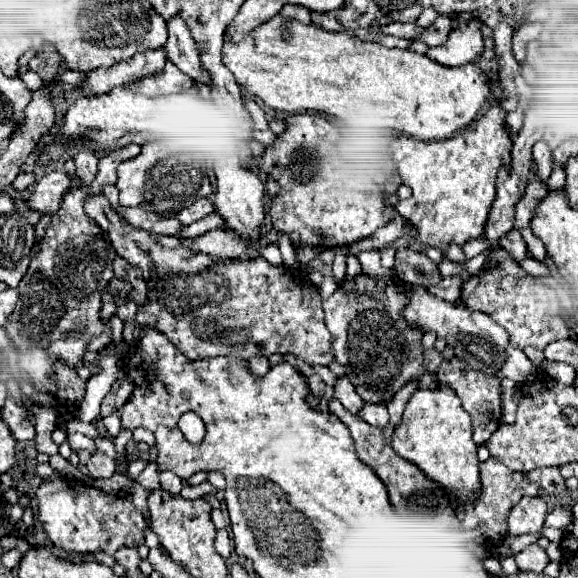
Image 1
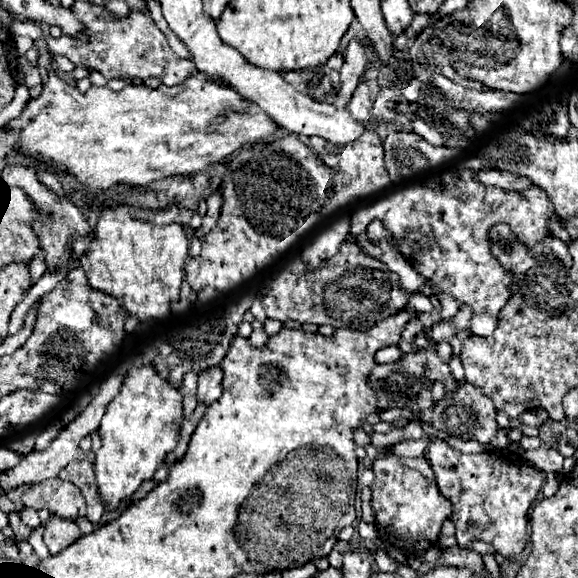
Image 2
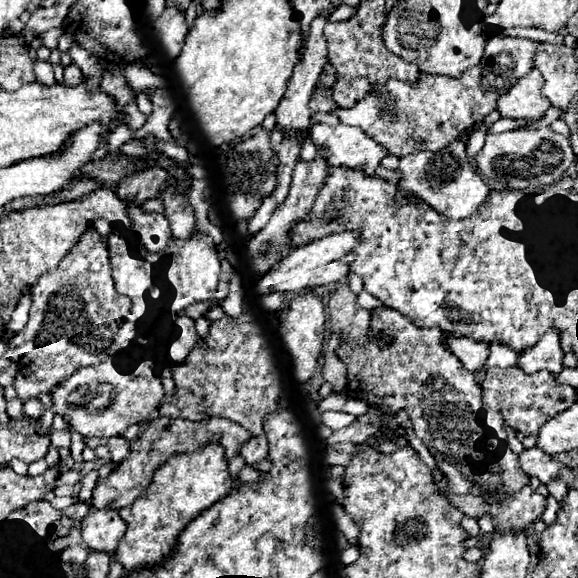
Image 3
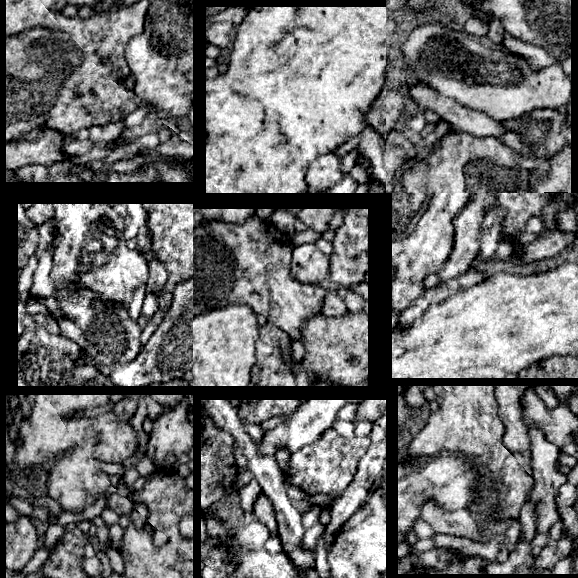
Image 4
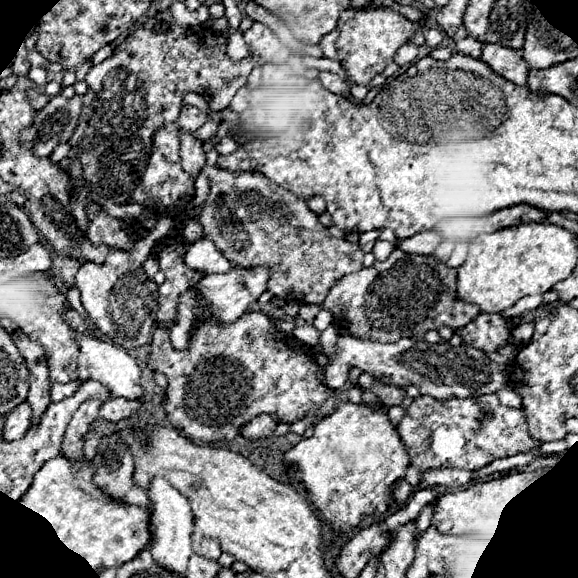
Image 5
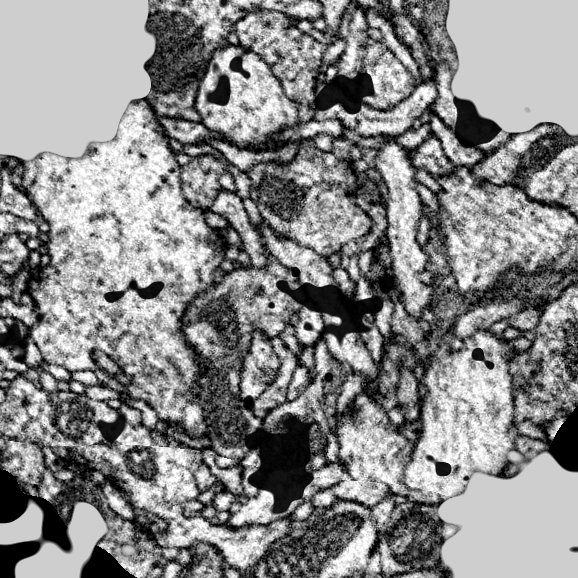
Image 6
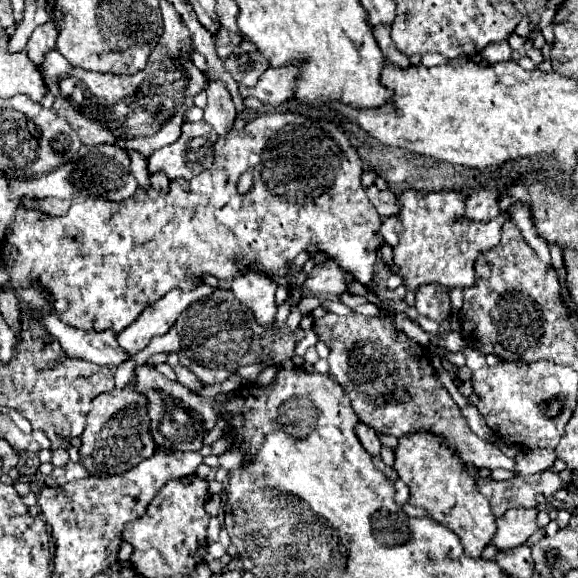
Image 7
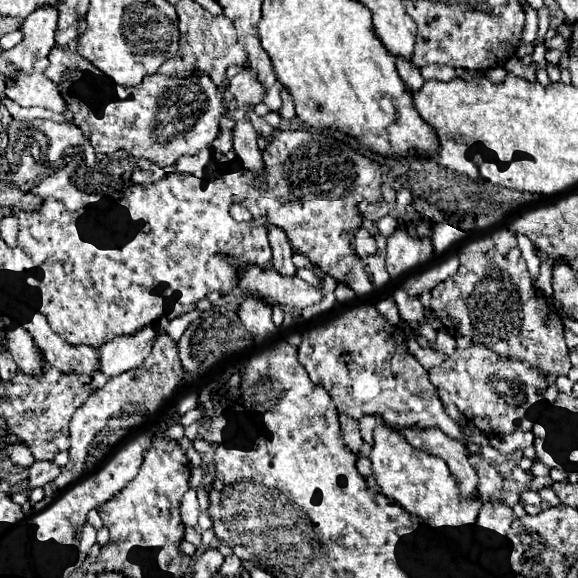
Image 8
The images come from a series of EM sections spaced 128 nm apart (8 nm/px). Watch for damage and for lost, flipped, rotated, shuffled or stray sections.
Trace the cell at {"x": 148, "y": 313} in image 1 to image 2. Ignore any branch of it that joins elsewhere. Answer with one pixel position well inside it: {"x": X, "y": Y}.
{"x": 354, "y": 290}

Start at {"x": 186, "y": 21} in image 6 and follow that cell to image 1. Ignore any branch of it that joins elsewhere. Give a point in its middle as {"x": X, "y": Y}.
{"x": 416, "y": 501}

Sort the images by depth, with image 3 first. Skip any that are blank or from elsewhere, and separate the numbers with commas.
3, 8, 7, 2, 5, 1, 4, 6

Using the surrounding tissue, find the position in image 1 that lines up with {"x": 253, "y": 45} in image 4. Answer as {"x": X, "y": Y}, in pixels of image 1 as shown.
{"x": 250, "y": 528}

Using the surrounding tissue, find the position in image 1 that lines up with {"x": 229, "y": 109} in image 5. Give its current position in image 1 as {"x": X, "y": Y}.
{"x": 123, "y": 382}

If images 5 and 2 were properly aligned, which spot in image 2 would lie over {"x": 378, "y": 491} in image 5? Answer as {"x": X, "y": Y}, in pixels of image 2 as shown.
{"x": 90, "y": 234}

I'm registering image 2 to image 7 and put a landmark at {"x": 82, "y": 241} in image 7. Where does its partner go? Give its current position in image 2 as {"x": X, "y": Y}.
{"x": 499, "y": 215}

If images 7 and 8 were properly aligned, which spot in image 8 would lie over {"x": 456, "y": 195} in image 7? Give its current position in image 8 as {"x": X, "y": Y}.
{"x": 480, "y": 214}

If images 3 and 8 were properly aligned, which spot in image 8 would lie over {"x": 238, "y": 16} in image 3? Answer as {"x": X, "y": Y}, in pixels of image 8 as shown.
{"x": 317, "y": 13}

